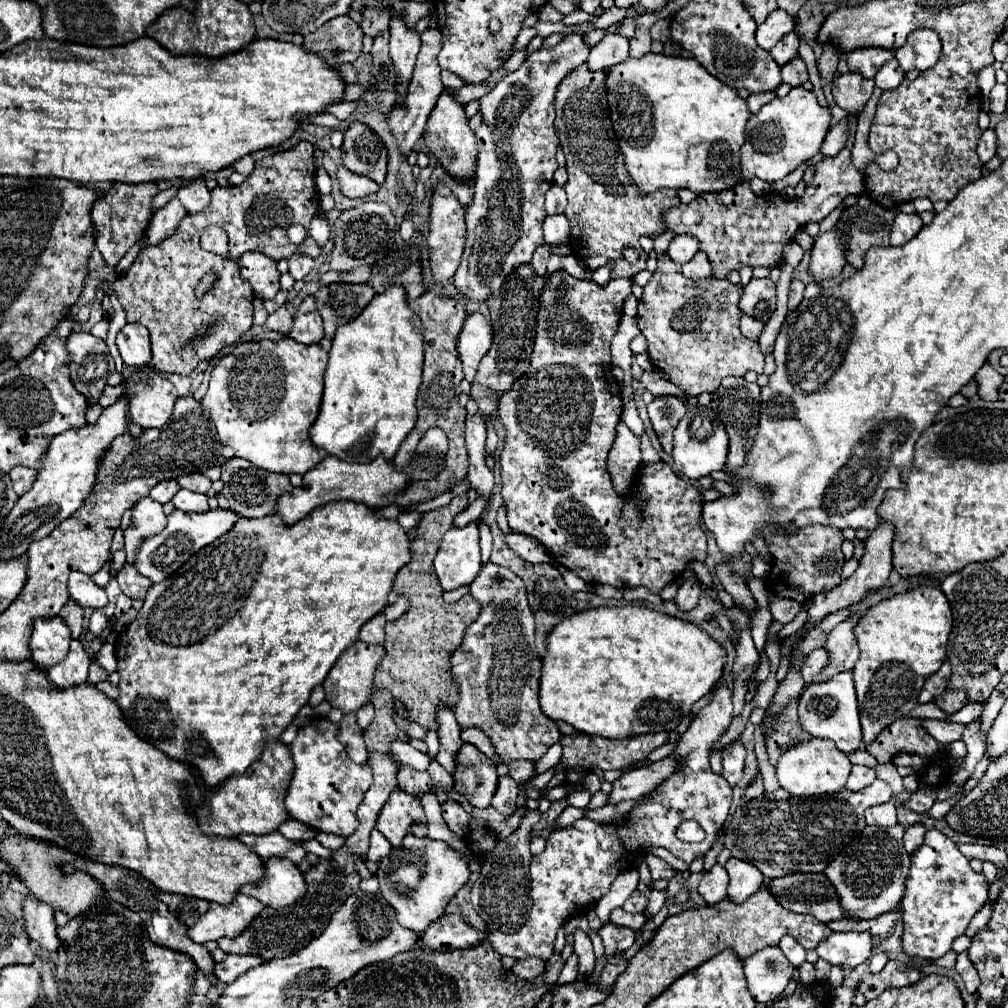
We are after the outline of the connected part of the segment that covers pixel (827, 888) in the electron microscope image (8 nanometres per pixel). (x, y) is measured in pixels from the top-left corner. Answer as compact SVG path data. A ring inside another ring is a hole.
M793 873L779 879L765 879L779 903L795 913L809 913L817 921L829 923L847 919L839 895L825 873Z

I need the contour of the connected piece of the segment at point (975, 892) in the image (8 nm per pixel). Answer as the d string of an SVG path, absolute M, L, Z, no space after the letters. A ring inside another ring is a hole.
M929 829L925 833L925 843L911 855L911 871L907 877L905 893L901 899L903 909L903 949L909 955L919 955L925 959L937 959L943 957L949 949L955 937L963 935L973 915L987 903L989 899L989 885L983 873L975 873L969 865L969 859L957 849L957 845L943 835L939 829Z

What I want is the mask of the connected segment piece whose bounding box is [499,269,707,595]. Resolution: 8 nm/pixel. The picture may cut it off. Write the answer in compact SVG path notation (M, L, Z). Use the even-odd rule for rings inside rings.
M563 269L547 277L539 299L531 367L527 375L521 375L515 387L499 399L499 417L507 431L501 449L501 495L507 505L511 531L537 539L557 563L575 571L585 583L607 583L617 589L643 585L659 595L667 583L675 581L687 569L689 561L705 561L707 541L699 527L703 499L687 477L675 473L667 463L642 462L639 467L641 489L619 497L613 491L605 467L623 411L619 383L609 373L609 345L623 313L623 301L631 295L631 287L633 279L611 279L607 285L597 285L593 279L575 279ZM563 447L573 449L565 449L565 455L559 455L557 449L561 451Z

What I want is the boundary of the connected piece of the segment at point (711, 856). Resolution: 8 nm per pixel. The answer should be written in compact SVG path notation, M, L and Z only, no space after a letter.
M721 833L721 835L719 835L717 843L715 843L715 845L709 849L709 853L705 855L705 859L703 859L703 861L705 861L705 871L709 871L709 869L717 863L717 855L719 855L719 853L721 853L721 849L723 849L723 841L725 841L725 833Z

